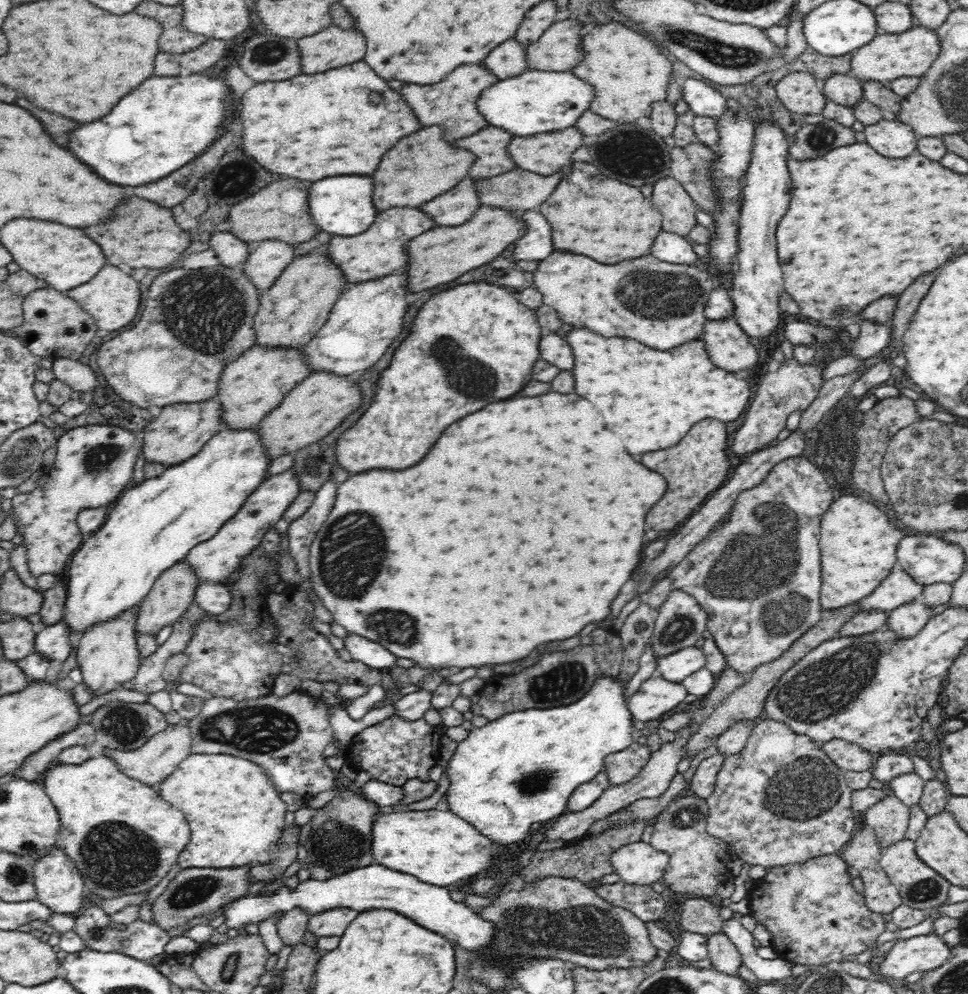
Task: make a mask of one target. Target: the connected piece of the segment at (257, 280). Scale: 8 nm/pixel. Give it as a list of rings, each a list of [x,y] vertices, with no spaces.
[[[266,240],[253,245],[245,262],[245,273],[256,288],[267,291],[296,258],[294,246],[280,240]]]

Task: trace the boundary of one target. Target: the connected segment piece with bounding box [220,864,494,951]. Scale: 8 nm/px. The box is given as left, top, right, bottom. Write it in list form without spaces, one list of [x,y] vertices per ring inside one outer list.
[[[372,864],[357,868],[343,875],[333,875],[324,880],[309,878],[289,887],[284,882],[271,887],[268,891],[244,894],[222,906],[220,915],[225,917],[226,927],[243,932],[245,925],[262,924],[263,920],[278,918],[293,908],[300,908],[310,916],[335,908],[350,908],[357,913],[369,910],[386,910],[402,913],[415,924],[430,929],[450,942],[458,943],[466,951],[482,951],[491,946],[494,939],[494,924],[476,915],[476,912],[462,902],[456,902],[446,887],[418,882],[414,876],[408,876],[394,869]]]

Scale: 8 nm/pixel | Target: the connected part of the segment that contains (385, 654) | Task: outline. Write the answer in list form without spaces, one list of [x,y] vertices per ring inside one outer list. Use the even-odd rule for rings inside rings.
[[[347,631],[342,640],[344,648],[351,654],[352,660],[363,662],[370,668],[394,667],[398,660],[398,657],[386,650],[383,645],[359,634]]]

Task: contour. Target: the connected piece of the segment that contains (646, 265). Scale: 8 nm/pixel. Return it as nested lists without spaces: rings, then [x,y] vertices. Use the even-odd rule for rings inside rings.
[[[556,250],[538,264],[534,286],[566,324],[590,328],[606,338],[626,336],[646,346],[670,350],[703,332],[706,301],[715,289],[700,265],[666,262],[650,254],[620,264],[598,264],[588,256]]]

